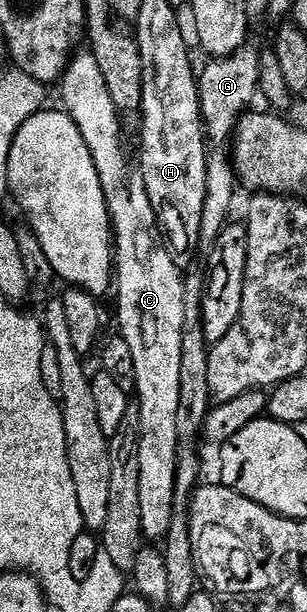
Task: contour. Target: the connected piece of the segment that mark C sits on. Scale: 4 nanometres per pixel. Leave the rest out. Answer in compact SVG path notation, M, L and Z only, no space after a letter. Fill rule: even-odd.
M84 49L73 54L71 64L59 80L60 99L63 110L68 112L68 116L78 125L78 133L82 133L82 139L86 141L86 147L90 149L90 155L94 157L94 165L98 169L98 179L102 181L104 190L104 200L108 206L108 216L112 218L112 234L114 236L114 296L116 295L116 315L120 318L119 338L130 345L130 353L134 353L134 377L136 378L135 398L138 397L140 408L140 444L138 445L138 493L140 495L140 507L142 509L142 529L144 538L148 541L164 541L170 533L170 525L174 514L174 489L176 488L176 470L178 469L178 449L180 448L180 438L178 437L178 400L181 391L181 370L182 370L182 329L186 321L186 305L184 297L184 275L180 271L181 264L175 255L172 254L162 232L160 224L156 222L154 205L150 205L150 197L144 191L144 182L139 177L128 176L128 159L124 156L124 139L120 136L120 122L122 116L120 110L114 105L114 97L110 97L110 89L106 89L106 80L102 78L102 69L98 69L98 61L92 56L91 50Z

